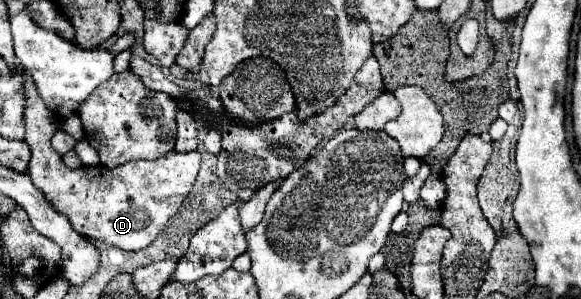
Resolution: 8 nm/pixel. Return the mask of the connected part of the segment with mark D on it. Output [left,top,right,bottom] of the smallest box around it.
[25,72,201,250]

